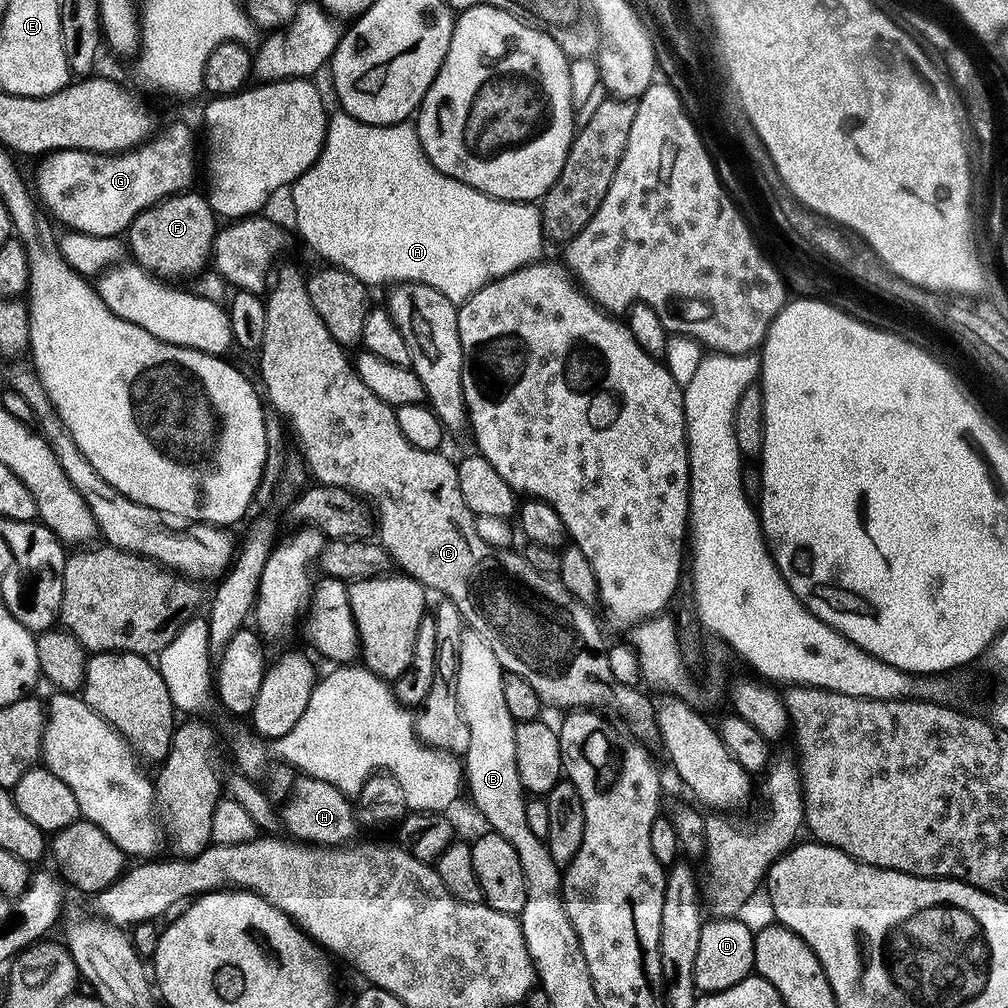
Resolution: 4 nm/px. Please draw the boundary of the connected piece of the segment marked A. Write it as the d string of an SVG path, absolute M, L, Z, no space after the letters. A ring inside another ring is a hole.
M336 110L336 113L333 111L327 117L325 142L321 146L317 160L295 180L295 183L291 185L290 192L292 192L292 212L296 215L296 228L300 231L301 238L324 259L321 261L346 269L350 274L354 274L354 278L358 278L362 283L369 286L384 284L387 280L425 284L426 286L434 286L434 290L446 294L446 298L450 298L453 302L463 302L475 294L479 288L489 284L490 281L518 270L523 264L533 263L534 258L541 255L540 247L545 247L546 244L544 231L540 225L540 209L535 203L499 200L442 174L426 158L416 129L408 122L402 124L367 124L366 122L358 122L353 116L342 110Z

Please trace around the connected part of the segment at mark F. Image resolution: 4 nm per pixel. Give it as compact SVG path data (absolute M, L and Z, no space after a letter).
M196 190L178 192L144 208L142 214L134 218L126 233L126 248L141 268L147 268L157 278L176 282L179 276L192 276L202 271L204 264L206 268L217 231L218 216L208 204L207 195L200 193L199 196Z

